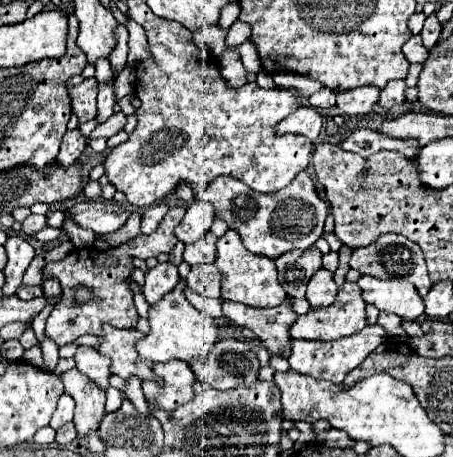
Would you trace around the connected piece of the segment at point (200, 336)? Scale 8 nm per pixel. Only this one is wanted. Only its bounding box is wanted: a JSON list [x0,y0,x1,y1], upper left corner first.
[136,279,218,363]

